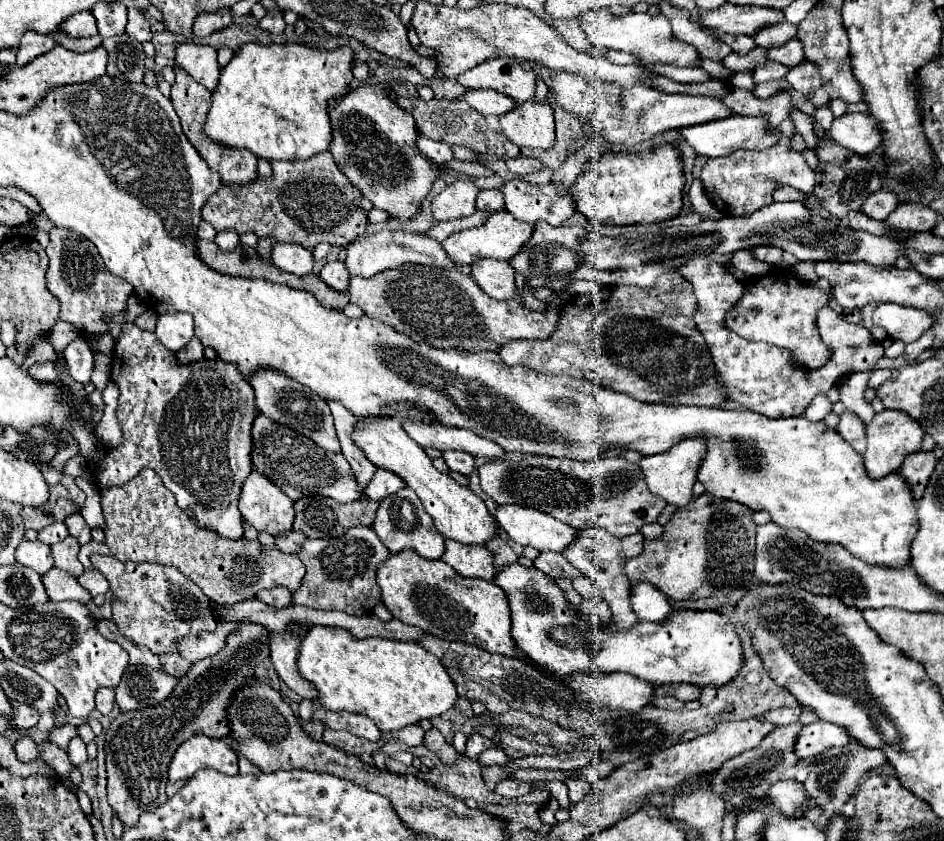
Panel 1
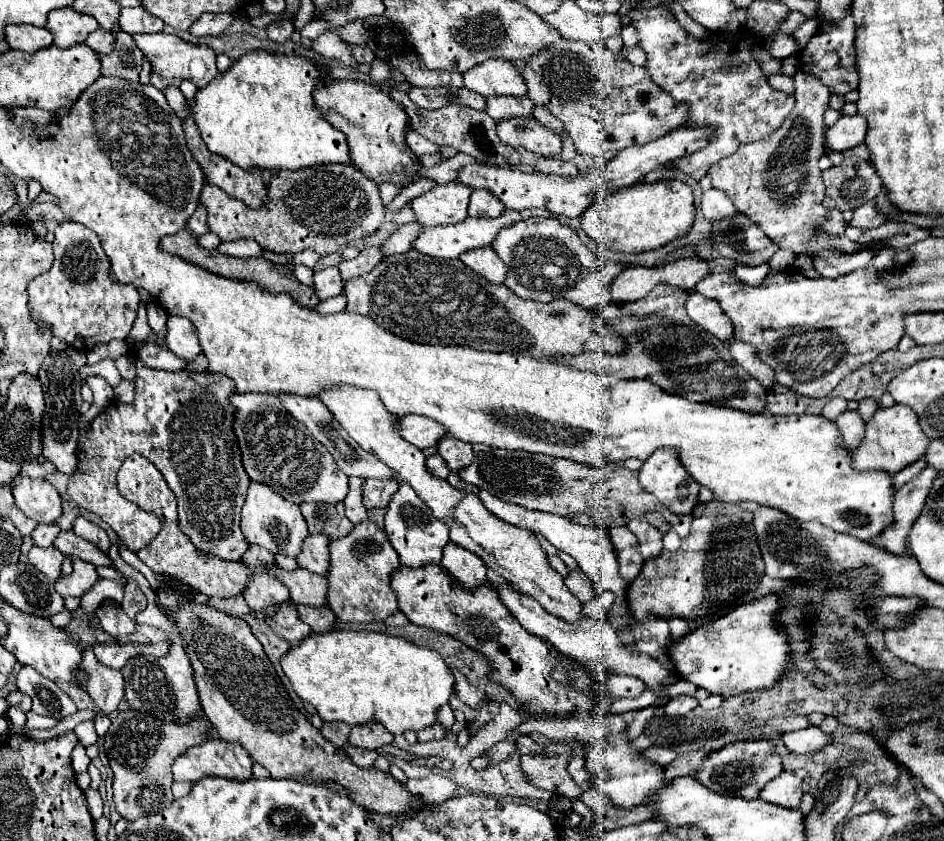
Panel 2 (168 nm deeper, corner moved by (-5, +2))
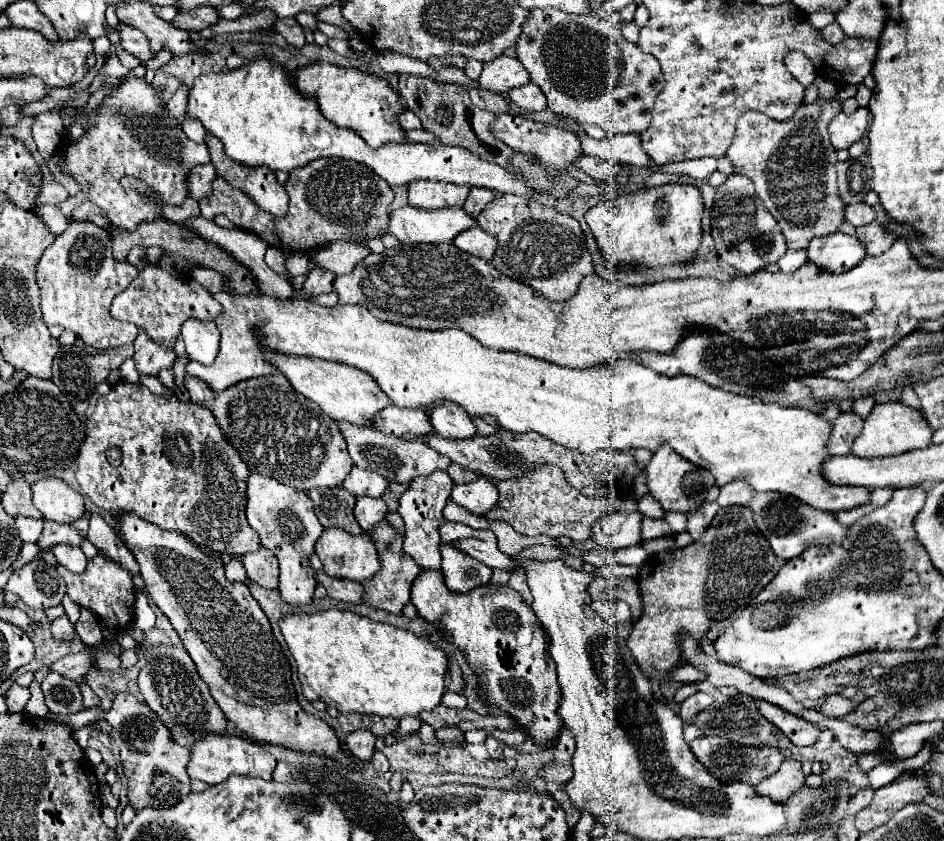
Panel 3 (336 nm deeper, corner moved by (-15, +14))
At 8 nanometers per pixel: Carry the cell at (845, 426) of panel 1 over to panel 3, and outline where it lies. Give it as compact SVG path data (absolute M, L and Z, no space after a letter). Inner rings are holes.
M841 413L833 421L831 437L829 437L829 443L827 443L829 455L851 453L851 445L855 441L855 437L861 433L861 429L863 429L863 419L859 419L855 413Z

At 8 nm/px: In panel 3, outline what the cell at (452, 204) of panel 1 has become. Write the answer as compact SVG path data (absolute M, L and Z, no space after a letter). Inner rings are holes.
M411 181L407 187L407 195L409 205L419 209L461 207L469 195L469 187L439 181Z

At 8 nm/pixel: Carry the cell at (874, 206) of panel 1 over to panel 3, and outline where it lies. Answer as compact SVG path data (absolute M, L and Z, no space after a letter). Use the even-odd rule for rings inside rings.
M867 203L847 205L847 209L845 209L845 219L849 219L851 225L861 227L861 225L867 225L867 223L875 221L875 211L873 211L873 207L869 207Z

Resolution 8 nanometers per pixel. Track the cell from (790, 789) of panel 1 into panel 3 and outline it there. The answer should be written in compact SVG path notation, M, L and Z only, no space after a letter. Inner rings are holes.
M787 759L783 761L779 773L773 773L771 777L767 777L767 781L761 781L755 791L761 797L771 797L771 801L785 803L787 797L803 785L805 785L805 775L801 771L801 763Z

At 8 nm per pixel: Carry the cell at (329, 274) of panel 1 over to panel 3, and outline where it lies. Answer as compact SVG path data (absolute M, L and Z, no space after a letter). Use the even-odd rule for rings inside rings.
M311 267L307 281L301 287L303 297L317 297L321 293L331 293L333 291L333 279L335 279L335 275L331 275L331 271Z

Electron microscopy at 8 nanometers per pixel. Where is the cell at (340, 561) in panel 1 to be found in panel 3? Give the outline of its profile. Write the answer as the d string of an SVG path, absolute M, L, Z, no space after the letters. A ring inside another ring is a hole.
M381 521L379 525L375 525L375 529L371 531L371 539L375 541L375 547L379 551L379 559L383 563L383 567L379 569L379 573L375 573L371 579L367 579L363 583L365 587L365 595L363 601L375 609L383 609L389 613L399 615L401 609L409 603L409 593L411 593L411 585L415 581L415 577L421 573L419 565L415 565L415 561L411 557L407 557L403 553L403 535L399 535L389 523Z

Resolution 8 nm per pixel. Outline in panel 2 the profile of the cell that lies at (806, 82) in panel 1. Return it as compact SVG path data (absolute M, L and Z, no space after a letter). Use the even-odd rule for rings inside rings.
M799 71L793 81L797 103L785 123L771 137L743 145L735 155L713 165L707 175L711 177L713 187L725 191L735 209L745 213L781 249L801 253L815 229L843 235L847 225L841 211L825 209L821 205L825 185L817 161L823 155L823 113L829 107L829 89L825 89L811 73Z

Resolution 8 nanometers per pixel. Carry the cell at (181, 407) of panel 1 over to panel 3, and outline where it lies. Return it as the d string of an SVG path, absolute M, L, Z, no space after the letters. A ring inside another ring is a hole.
M119 381L109 395L99 397L95 413L87 421L87 439L77 457L79 487L97 507L113 515L117 511L135 513L161 529L177 531L195 541L199 547L221 555L245 555L261 547L257 533L249 527L245 517L247 477L247 465L219 431L209 409L191 401L181 403L177 395L161 397L153 395L149 389L129 389L127 381ZM107 447L121 449L123 459L117 467L107 461Z

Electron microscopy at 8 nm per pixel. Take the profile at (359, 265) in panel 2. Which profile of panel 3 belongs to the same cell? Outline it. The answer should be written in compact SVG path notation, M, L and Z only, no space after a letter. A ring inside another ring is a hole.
M331 243L309 255L311 265L327 269L335 275L349 273L361 259L367 257L367 249L355 243Z

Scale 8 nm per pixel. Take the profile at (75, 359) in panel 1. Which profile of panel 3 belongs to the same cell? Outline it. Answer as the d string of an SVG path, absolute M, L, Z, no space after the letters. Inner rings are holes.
M127 359L127 361L121 365L121 375L123 375L123 379L125 379L127 383L131 383L131 385L141 385L139 373L137 373L135 367L133 367L133 359Z

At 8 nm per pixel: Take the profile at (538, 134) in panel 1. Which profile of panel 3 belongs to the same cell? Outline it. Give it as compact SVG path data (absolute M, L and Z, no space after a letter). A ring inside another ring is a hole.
M503 113L503 115L497 115L495 121L491 123L489 131L493 133L493 137L497 137L499 141L503 141L505 145L509 145L513 151L517 153L523 153L527 157L535 157L547 171L547 177L553 181L557 179L561 173L567 173L567 167L573 167L575 161L583 155L581 151L581 141L565 131L565 129L559 129L559 127L553 127L553 125L547 125L547 123L535 123L535 121L529 121L525 117L519 117L519 115L513 115L513 113Z

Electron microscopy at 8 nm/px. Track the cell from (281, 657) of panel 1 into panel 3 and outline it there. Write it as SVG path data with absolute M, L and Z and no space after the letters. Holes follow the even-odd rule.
M251 473L247 477L247 521L251 529L257 531L261 545L279 561L279 591L281 597L295 605L303 607L311 603L313 591L315 591L315 571L309 563L309 555L315 549L317 537L323 533L323 527L319 525L319 519L315 517L311 499L307 493L299 489L291 489L287 485L281 485L279 481Z

